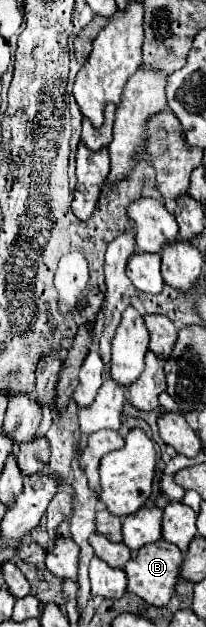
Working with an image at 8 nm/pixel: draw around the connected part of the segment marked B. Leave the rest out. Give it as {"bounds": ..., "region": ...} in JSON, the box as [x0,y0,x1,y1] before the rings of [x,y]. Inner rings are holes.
{"bounds":[125,538,183,606],"region":[[[163,538],[139,548],[139,552],[125,566],[127,592],[143,598],[149,606],[165,606],[175,596],[175,582],[179,580],[181,562],[183,562],[181,550]]]}

